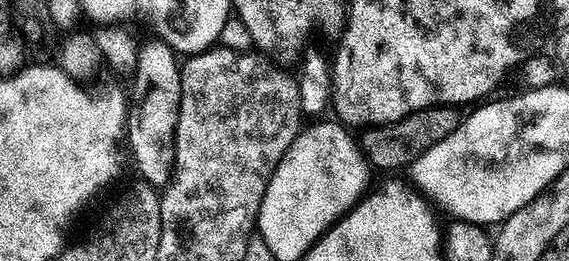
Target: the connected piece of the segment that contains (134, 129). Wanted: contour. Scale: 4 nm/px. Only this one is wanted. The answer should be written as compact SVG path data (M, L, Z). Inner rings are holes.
M151 40L139 46L136 56L136 82L126 109L126 145L132 148L132 157L142 172L171 174L176 163L176 128L180 126L181 62L176 50L164 41Z

